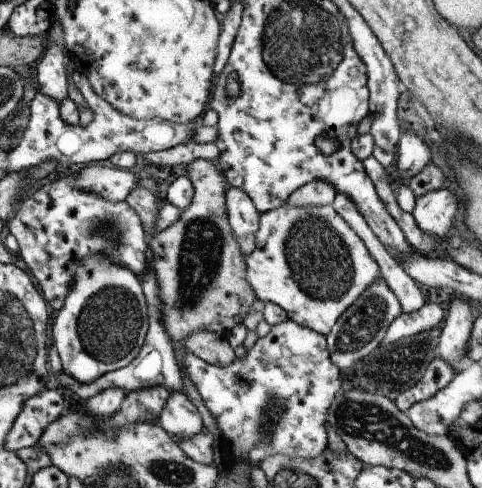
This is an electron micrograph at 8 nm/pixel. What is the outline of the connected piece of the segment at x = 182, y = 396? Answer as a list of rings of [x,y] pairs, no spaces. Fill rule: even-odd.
[[[186,392],[170,394],[157,422],[168,435],[172,438],[176,436],[180,440],[192,440],[202,432],[207,432],[202,416],[188,399]]]

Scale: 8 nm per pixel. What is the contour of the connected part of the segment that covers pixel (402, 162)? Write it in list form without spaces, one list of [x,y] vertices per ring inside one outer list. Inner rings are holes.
[[[414,132],[401,133],[397,151],[398,168],[403,178],[400,183],[408,185],[409,178],[418,174],[428,164],[430,152],[428,146]]]

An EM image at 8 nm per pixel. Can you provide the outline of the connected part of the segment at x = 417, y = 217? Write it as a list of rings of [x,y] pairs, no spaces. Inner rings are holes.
[[[438,190],[438,192],[426,192],[424,196],[416,198],[416,206],[413,209],[415,225],[430,234],[445,238],[452,232],[452,222],[456,218],[458,202],[452,196],[450,190]]]

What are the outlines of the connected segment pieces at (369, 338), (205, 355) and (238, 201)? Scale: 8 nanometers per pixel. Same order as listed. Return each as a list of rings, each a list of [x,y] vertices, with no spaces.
[[[383,277],[374,280],[349,307],[340,319],[334,324],[326,336],[327,348],[332,364],[341,371],[350,368],[354,362],[370,356],[384,340],[390,324],[401,316],[402,306],[396,294],[388,287],[388,282]]]
[[[212,331],[192,332],[184,338],[184,348],[194,356],[214,366],[228,366],[236,360],[234,348],[226,340]]]
[[[228,186],[225,198],[226,213],[238,248],[244,256],[250,256],[256,246],[261,213],[240,188]]]

